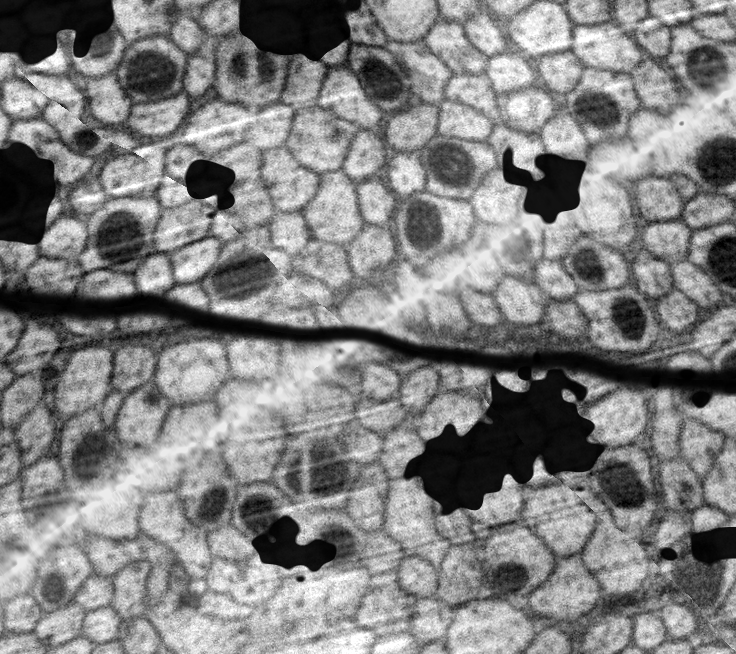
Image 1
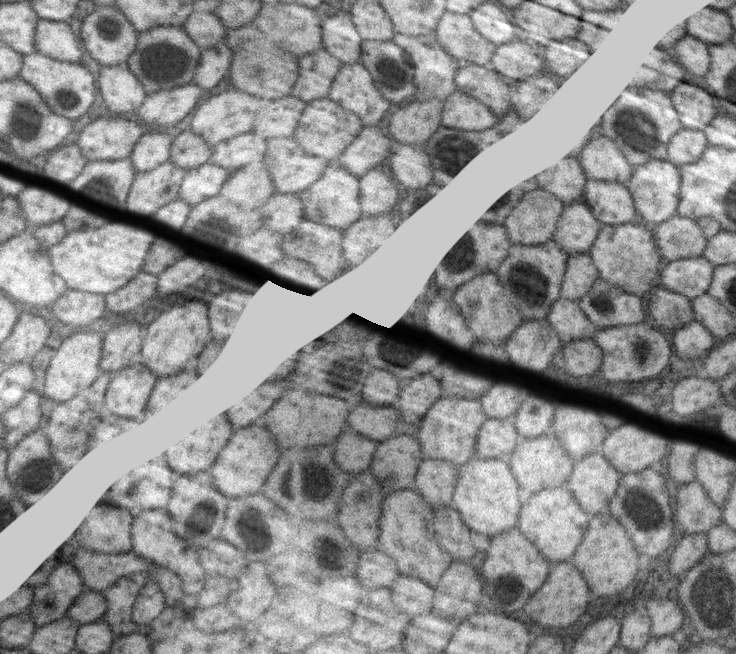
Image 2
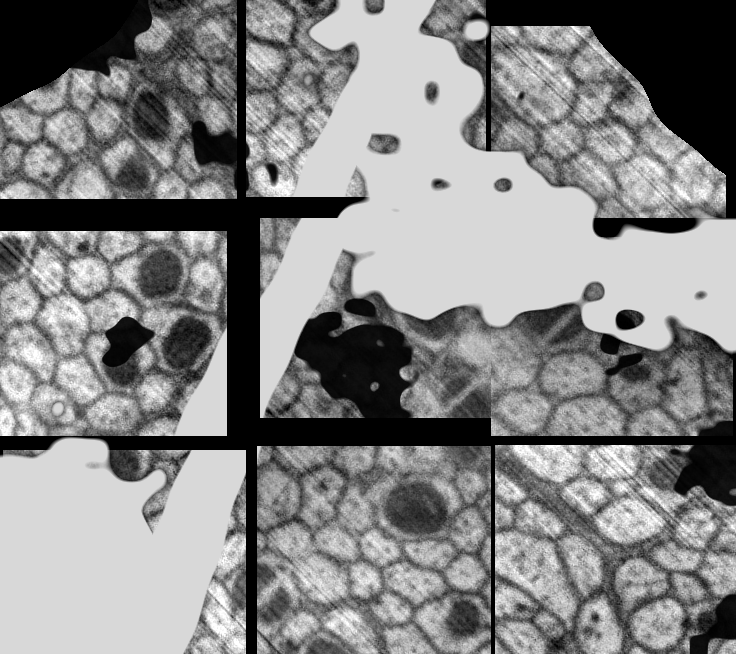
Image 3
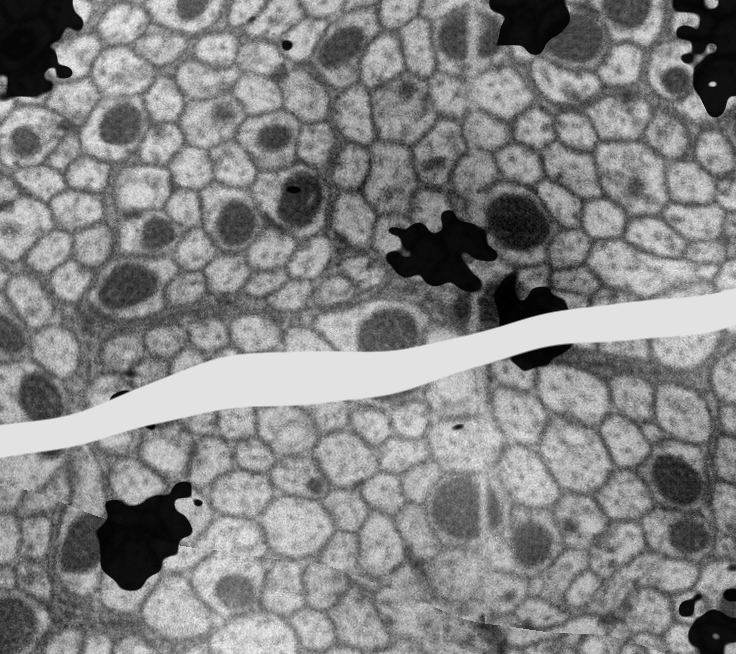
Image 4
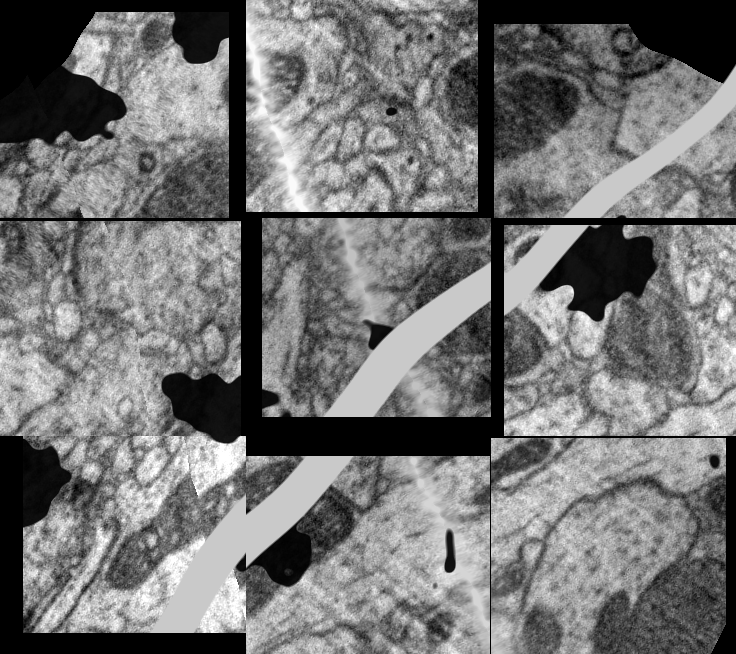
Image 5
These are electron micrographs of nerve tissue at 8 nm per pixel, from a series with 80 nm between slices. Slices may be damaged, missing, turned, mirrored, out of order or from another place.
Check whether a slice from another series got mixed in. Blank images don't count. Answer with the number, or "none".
5

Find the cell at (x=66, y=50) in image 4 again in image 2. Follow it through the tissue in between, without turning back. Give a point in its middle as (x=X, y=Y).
(x=697, y=108)

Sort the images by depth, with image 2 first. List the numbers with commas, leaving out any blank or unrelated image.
2, 1, 3, 4

